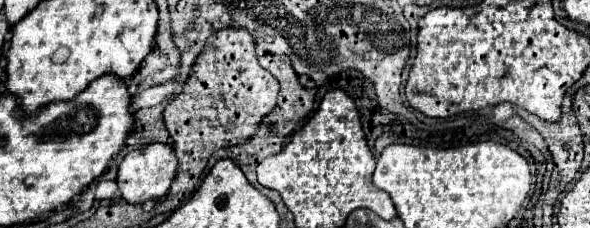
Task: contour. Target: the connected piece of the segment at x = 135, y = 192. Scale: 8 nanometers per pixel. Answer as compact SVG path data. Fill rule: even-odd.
M156 142L156 144L146 144L146 146L140 146L138 150L128 152L120 164L118 178L116 178L116 184L118 184L118 190L122 192L122 198L128 204L142 204L146 200L162 198L174 180L176 164L178 164L176 154L168 144Z

